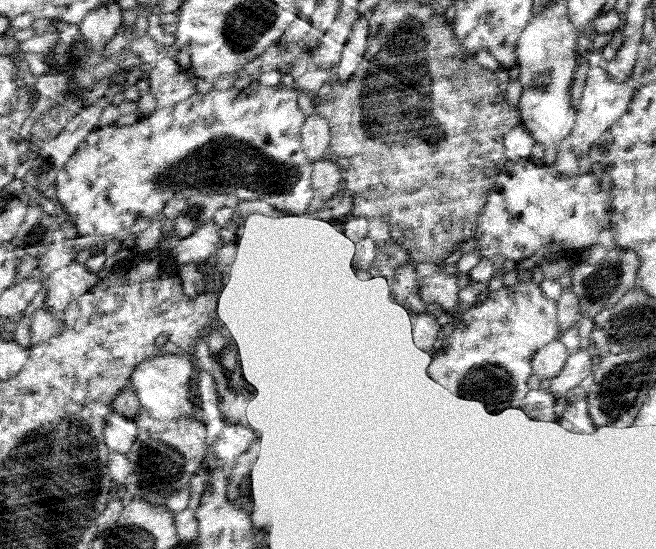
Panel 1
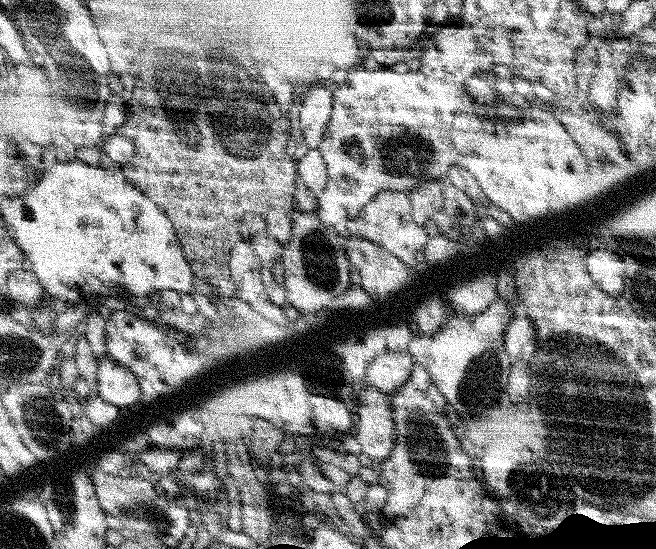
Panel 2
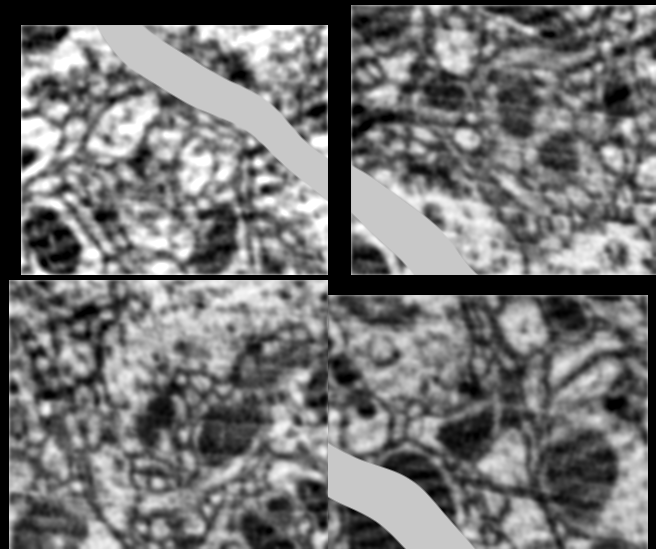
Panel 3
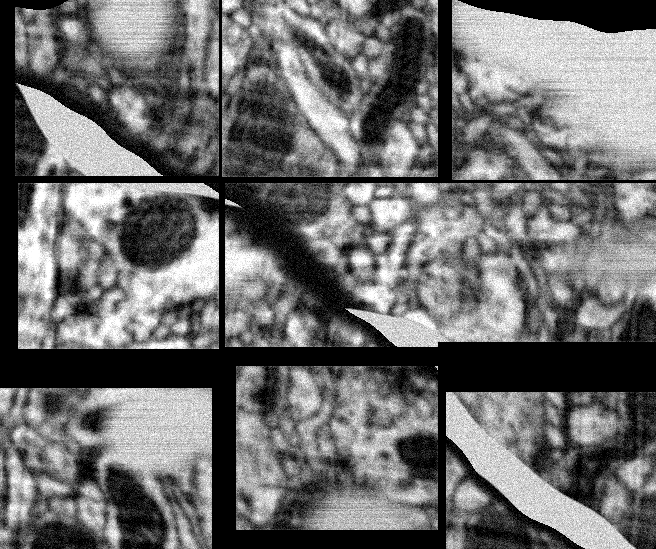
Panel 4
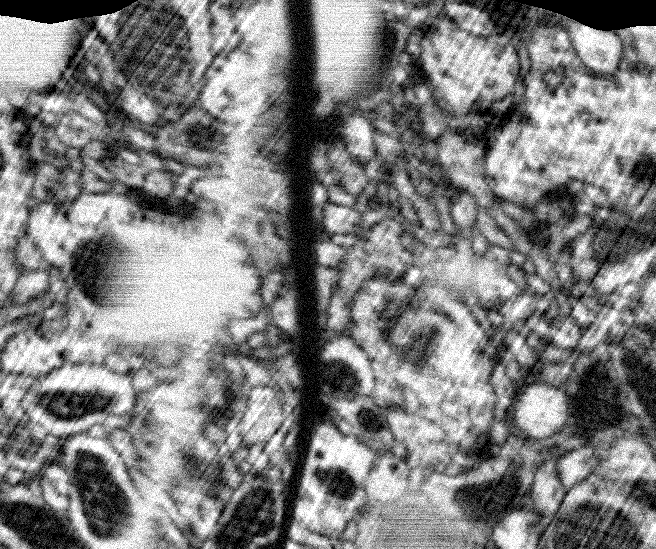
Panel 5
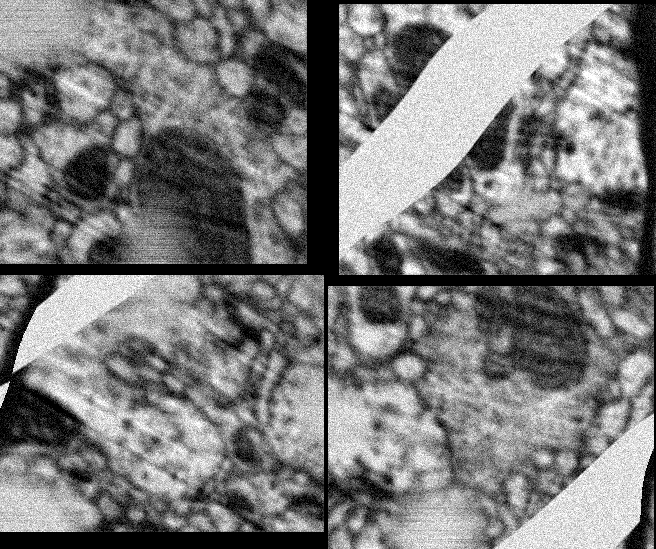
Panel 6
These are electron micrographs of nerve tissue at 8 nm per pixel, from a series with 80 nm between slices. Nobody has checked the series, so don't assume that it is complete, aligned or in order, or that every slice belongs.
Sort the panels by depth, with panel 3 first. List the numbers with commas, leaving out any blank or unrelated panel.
3, 5, 4, 2, 6, 1

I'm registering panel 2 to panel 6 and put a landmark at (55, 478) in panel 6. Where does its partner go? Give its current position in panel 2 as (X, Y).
(432, 217)

